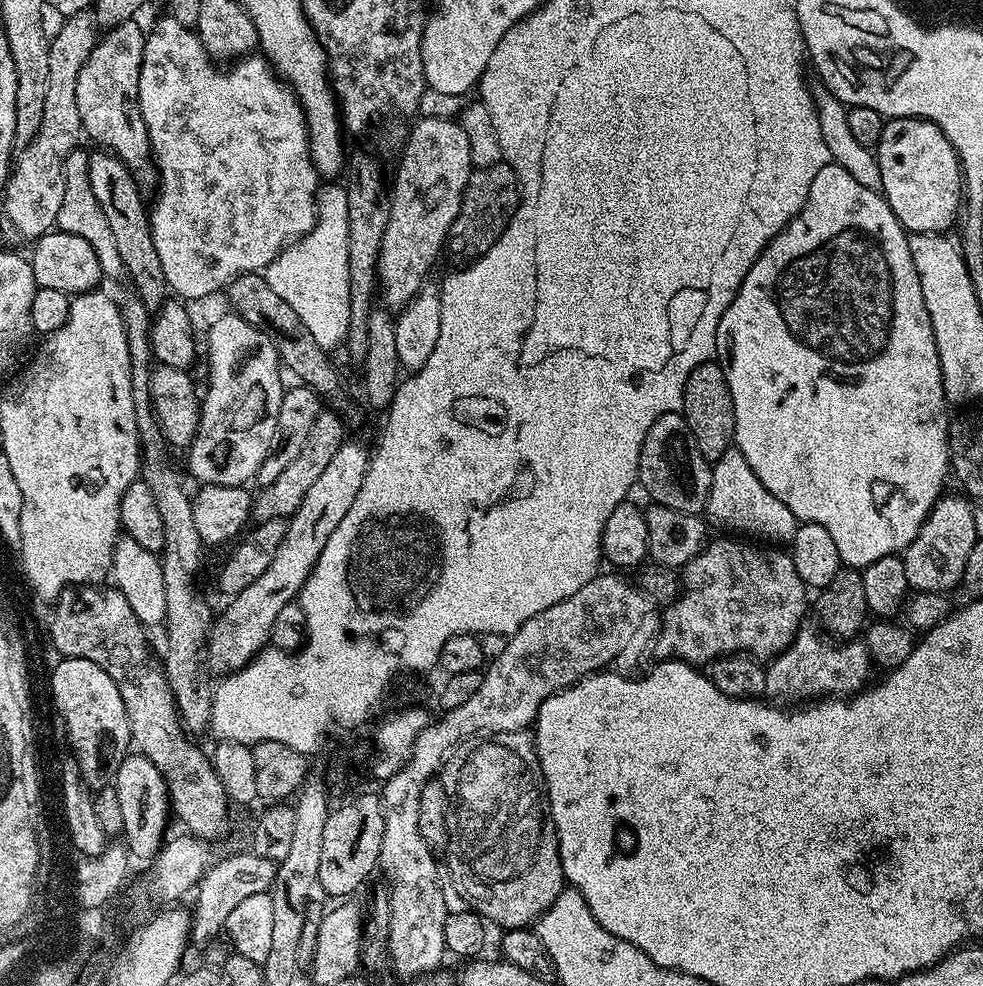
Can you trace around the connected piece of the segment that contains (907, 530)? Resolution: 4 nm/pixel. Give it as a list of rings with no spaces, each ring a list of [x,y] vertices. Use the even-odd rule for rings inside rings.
[[[831,162],[822,166],[810,185],[810,194],[800,213],[765,246],[754,266],[750,266],[735,298],[718,322],[716,335],[715,359],[726,374],[726,382],[734,398],[735,447],[740,449],[746,462],[750,462],[750,470],[758,474],[758,482],[762,482],[762,486],[766,486],[766,490],[770,490],[770,494],[782,502],[782,506],[789,508],[797,521],[817,524],[829,532],[830,538],[834,538],[834,546],[838,546],[841,561],[857,570],[878,562],[878,558],[903,553],[945,491],[944,479],[950,476],[950,403],[944,396],[934,329],[927,314],[925,299],[922,298],[921,283],[910,256],[908,238],[909,233],[905,232],[881,193],[862,186],[862,182],[846,174],[842,166]]]

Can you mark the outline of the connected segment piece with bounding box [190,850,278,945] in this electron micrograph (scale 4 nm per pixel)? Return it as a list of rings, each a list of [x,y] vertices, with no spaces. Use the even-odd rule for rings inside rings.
[[[244,851],[242,856],[230,856],[211,865],[200,879],[195,889],[196,908],[191,909],[191,943],[204,944],[216,935],[223,933],[228,926],[230,910],[238,906],[238,902],[250,898],[254,894],[262,894],[271,889],[275,882],[277,861],[267,860],[261,856],[252,855],[251,851]]]

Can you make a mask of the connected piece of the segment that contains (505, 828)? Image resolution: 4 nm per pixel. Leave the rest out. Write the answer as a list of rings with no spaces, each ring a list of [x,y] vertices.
[[[527,731],[522,732],[497,732],[481,739],[476,749],[468,756],[468,761],[460,768],[460,781],[454,788],[454,800],[460,805],[454,808],[454,831],[450,836],[450,845],[446,853],[448,868],[452,871],[450,883],[462,894],[462,898],[467,902],[469,909],[480,913],[485,921],[501,924],[501,929],[528,928],[535,925],[540,915],[556,901],[558,894],[564,891],[566,881],[562,862],[560,861],[560,847],[558,846],[558,834],[552,821],[552,813],[548,811],[548,797],[544,786],[544,775],[540,769],[540,760],[536,756],[536,746],[533,737]]]

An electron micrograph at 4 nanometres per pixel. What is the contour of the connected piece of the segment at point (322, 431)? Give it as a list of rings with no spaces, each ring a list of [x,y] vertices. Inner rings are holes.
[[[322,410],[318,418],[314,418],[314,426],[310,426],[310,434],[306,434],[306,442],[302,450],[298,450],[298,458],[286,466],[278,478],[274,478],[272,484],[263,485],[259,489],[258,495],[252,501],[252,520],[263,522],[266,520],[283,521],[285,518],[292,517],[298,510],[302,498],[306,498],[306,490],[310,490],[310,485],[322,475],[324,469],[330,461],[333,460],[334,454],[344,444],[346,439],[346,429],[338,414]]]

